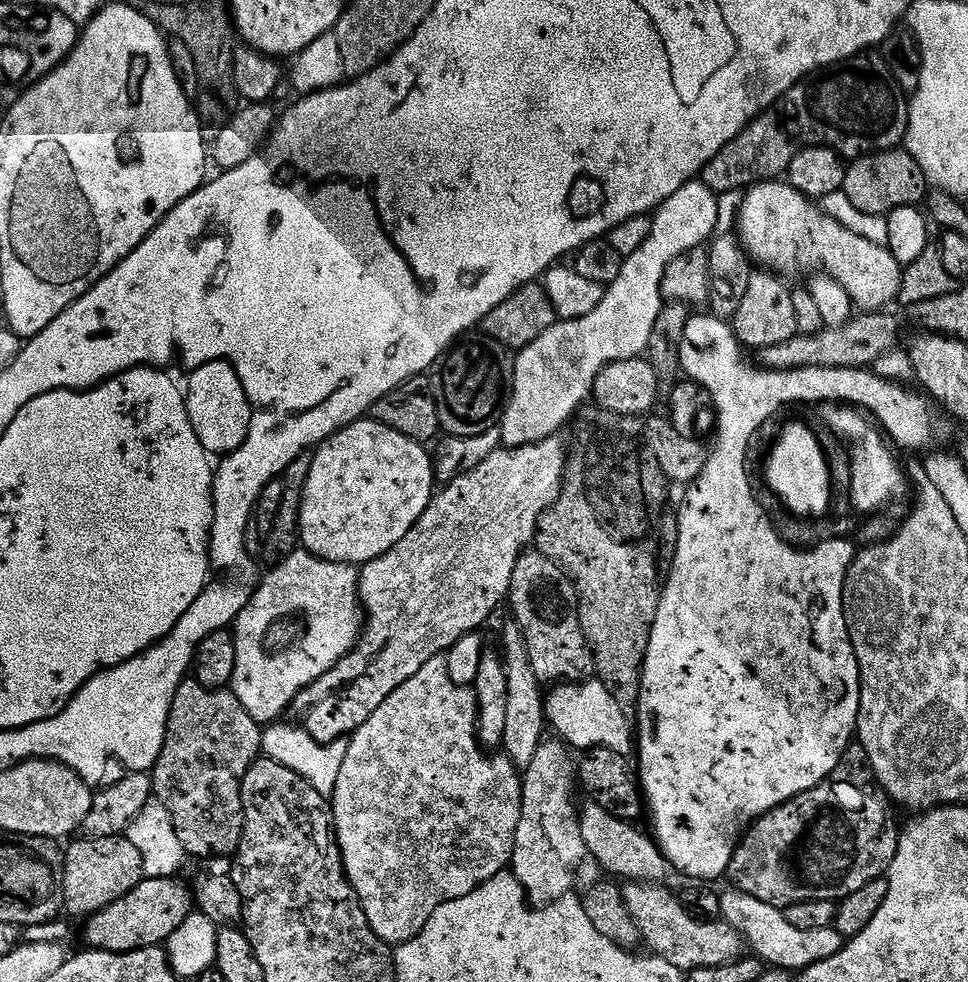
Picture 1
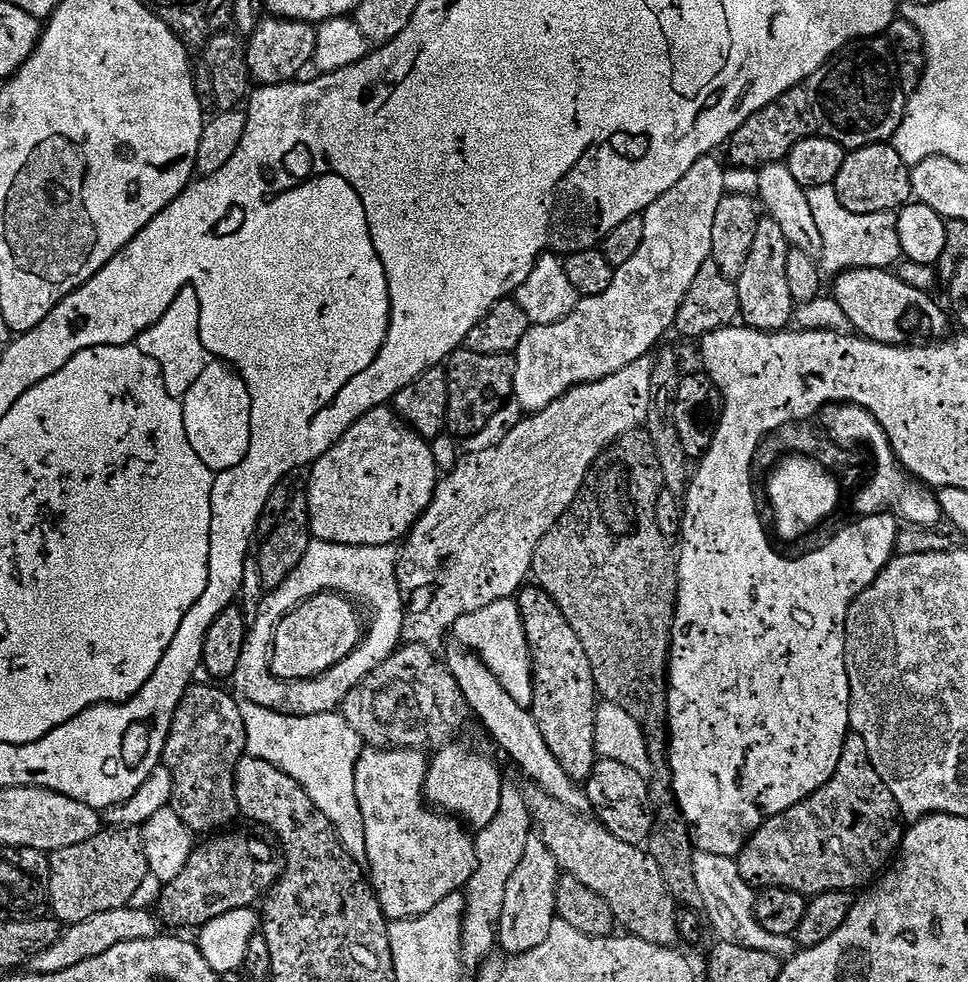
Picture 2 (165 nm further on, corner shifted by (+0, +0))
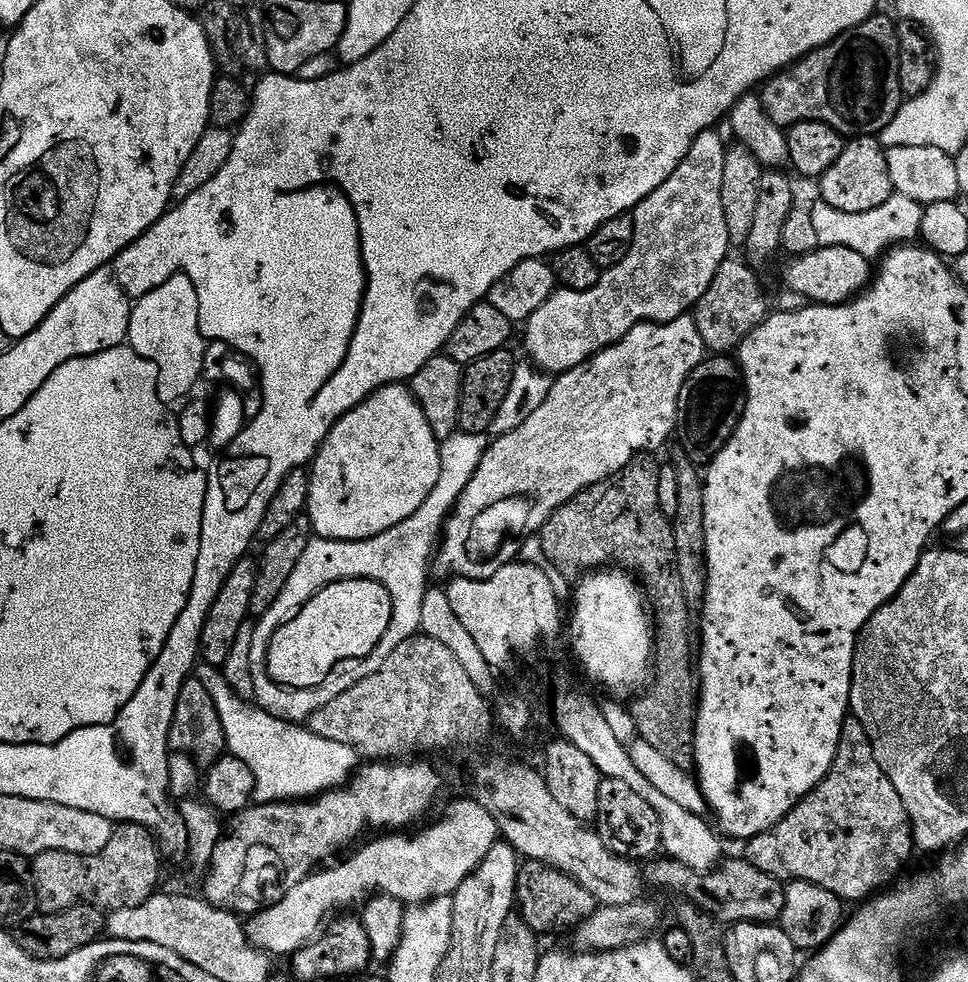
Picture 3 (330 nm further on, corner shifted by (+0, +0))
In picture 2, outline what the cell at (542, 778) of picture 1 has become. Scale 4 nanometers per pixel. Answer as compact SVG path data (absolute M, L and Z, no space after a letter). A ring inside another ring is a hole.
M534 834L530 842L526 842L526 854L522 854L522 862L518 862L518 870L514 870L506 886L506 902L502 902L498 944L501 949L505 948L508 956L526 954L550 938L550 926L558 918L556 888L561 875L554 854L550 854L546 842Z

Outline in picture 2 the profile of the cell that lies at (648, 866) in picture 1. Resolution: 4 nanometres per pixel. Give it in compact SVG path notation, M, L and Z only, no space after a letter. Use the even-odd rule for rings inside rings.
M455 646L446 655L446 663L450 674L454 674L454 678L458 682L458 686L462 690L462 694L468 703L468 709L473 717L476 716L484 723L489 734L502 751L508 752L508 756L533 780L533 785L538 786L539 791L550 794L552 798L558 798L558 802L562 802L562 806L566 806L570 810L581 814L592 812L592 803L588 801L588 793L574 778L570 778L570 774L566 774L566 770L562 770L561 763L558 758L554 758L554 754L550 754L550 746L546 746L546 738L542 738L542 730L538 730L538 726L534 722L531 711L522 706L518 706L518 702L514 702L514 698L510 698L510 694L506 694L506 690L502 686L502 682L498 682L498 678L494 678L494 674L490 674L490 670L480 661L480 657L474 652L469 652L463 646Z

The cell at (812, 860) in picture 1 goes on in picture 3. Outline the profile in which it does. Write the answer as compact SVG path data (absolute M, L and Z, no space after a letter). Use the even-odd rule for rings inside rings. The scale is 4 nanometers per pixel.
M854 718L844 721L840 745L828 777L805 800L799 800L784 819L747 841L746 848L746 859L758 866L758 870L785 882L814 882L814 886L830 890L830 894L845 902L867 901L897 879L900 867L914 853L912 822L906 814L906 806L902 806L902 798L898 798L898 790L894 790L894 782L886 778L882 766L878 766L878 758L874 758L872 743L862 722Z

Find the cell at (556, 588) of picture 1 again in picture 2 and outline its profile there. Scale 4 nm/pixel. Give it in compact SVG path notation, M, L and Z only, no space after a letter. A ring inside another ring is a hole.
M525 586L518 593L518 603L522 614L522 626L526 630L528 649L532 651L532 706L531 713L538 730L542 730L542 738L546 738L546 746L550 746L550 754L558 758L562 770L570 774L578 782L586 782L594 770L596 761L596 710L598 693L594 674L590 666L590 658L586 658L586 650L574 634L574 626L566 622L566 614L558 610L558 602L550 598L539 586Z

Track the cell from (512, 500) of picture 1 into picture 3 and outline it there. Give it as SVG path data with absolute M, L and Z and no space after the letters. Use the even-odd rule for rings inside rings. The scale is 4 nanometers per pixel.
M687 315L674 318L665 324L645 322L634 326L634 330L630 330L630 334L626 334L617 344L611 344L605 352L600 352L597 356L591 356L587 362L580 364L577 368L570 369L569 372L557 375L546 402L522 426L519 426L518 430L514 430L513 433L508 433L505 436L495 437L489 443L488 449L484 451L484 457L474 474L474 478L470 480L470 486L466 486L462 498L456 503L456 509L452 511L447 524L444 525L442 539L434 556L435 571L437 568L442 575L448 576L447 578L462 580L490 579L494 574L498 574L498 570L502 570L502 566L513 563L519 557L521 543L528 537L535 537L546 521L567 500L572 500L578 493L585 492L590 486L601 484L609 476L621 472L632 459L639 457L641 454L656 454L652 452L658 451L668 439L673 439L676 430L676 415L680 413L680 395L684 389L684 384L688 380L688 375L705 359L706 349L702 342L702 334L698 334L695 319L691 315Z

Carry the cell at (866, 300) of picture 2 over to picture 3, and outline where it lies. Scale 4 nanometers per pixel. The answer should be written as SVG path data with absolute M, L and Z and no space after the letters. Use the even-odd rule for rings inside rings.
M845 246L819 247L815 252L789 259L787 262L789 263L788 269L784 272L784 280L788 283L785 284L787 291L802 294L805 301L812 304L837 305L849 303L853 298L863 293L874 276L874 268L870 260L863 257L862 254L855 253L854 250L846 249Z

